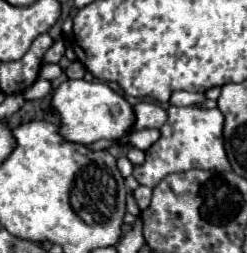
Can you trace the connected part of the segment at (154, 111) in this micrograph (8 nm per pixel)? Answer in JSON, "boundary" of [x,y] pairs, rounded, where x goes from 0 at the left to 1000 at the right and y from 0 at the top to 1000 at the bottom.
{"boundary":[[[571,399],[538,423],[547,439],[547,486],[530,502],[530,526],[538,518],[571,518],[571,510],[644,510],[668,478],[676,478],[676,447],[652,415],[628,415],[628,407],[595,407],[595,399]]]}

